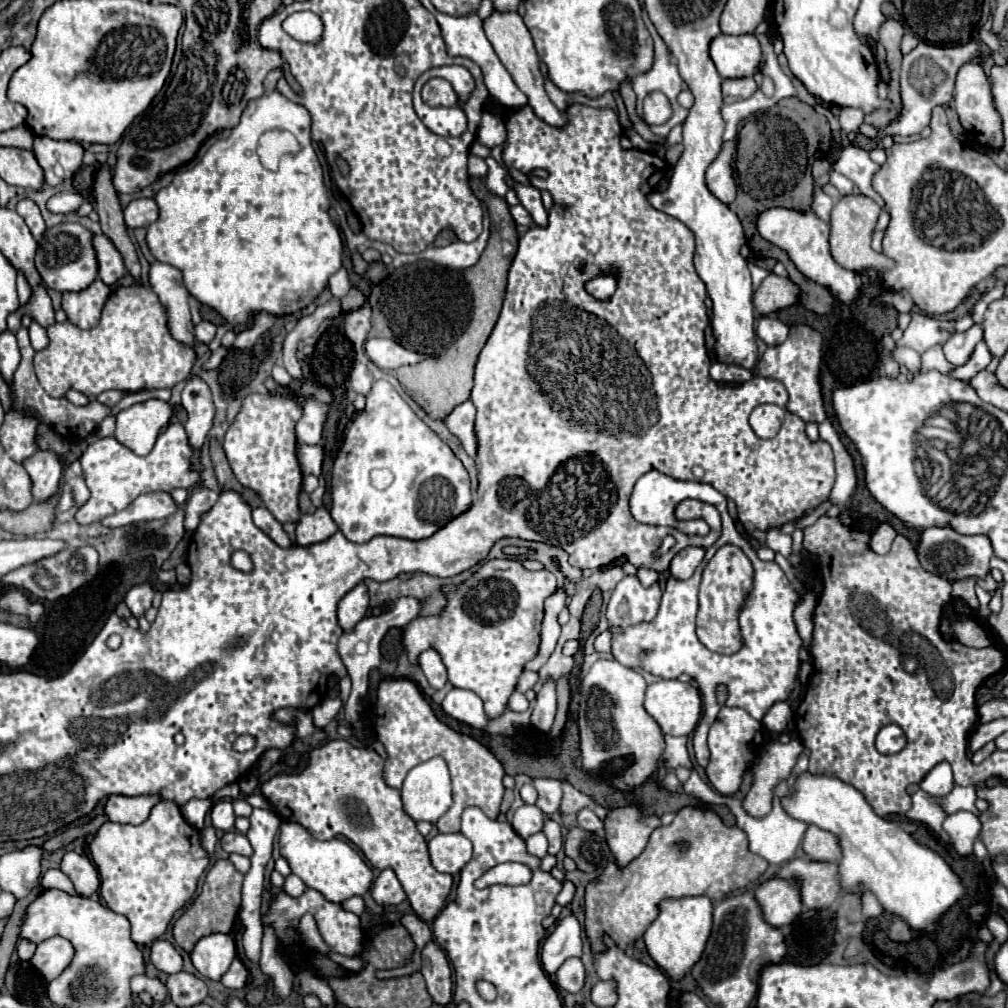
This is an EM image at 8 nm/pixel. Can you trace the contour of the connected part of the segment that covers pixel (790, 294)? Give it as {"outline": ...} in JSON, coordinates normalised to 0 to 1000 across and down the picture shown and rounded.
{"outline":[[[764,271],[748,289],[746,301],[752,313],[764,313],[772,307],[784,305],[790,299],[790,295],[792,295],[792,285],[784,277]]]}

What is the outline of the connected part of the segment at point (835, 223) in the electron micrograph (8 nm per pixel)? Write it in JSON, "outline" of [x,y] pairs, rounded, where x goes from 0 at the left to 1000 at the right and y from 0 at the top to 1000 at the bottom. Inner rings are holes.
{"outline":[[[837,193],[827,203],[827,209],[823,213],[823,251],[827,253],[827,259],[831,263],[849,271],[855,271],[861,265],[867,265],[873,271],[877,271],[879,267],[887,265],[887,259],[883,259],[875,251],[869,251],[863,245],[871,213],[873,213],[873,203],[859,193]]]}

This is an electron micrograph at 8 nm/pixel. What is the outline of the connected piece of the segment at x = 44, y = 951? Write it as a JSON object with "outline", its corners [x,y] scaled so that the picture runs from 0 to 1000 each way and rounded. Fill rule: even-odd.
{"outline":[[[52,930],[36,939],[36,945],[30,951],[30,955],[46,969],[46,973],[52,973],[69,957],[71,949],[73,941],[69,934],[62,930]]]}

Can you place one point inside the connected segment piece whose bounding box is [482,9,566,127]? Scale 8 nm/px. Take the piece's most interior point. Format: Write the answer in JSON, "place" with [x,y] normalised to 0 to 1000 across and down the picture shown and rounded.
{"place":[507,40]}

